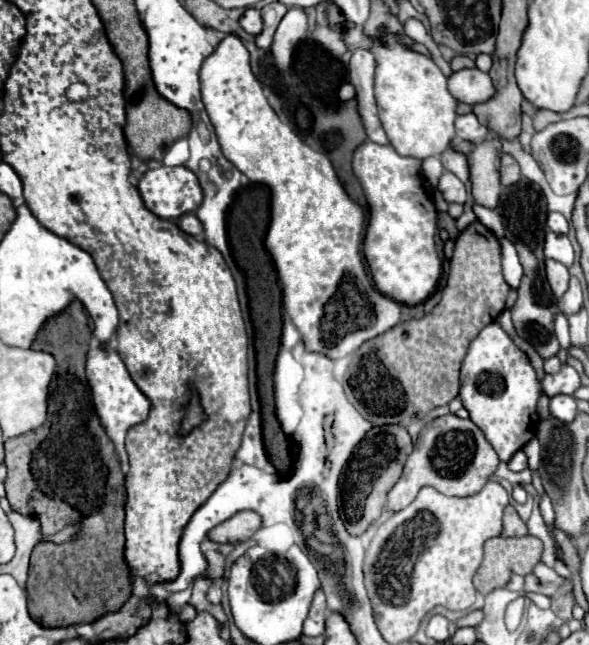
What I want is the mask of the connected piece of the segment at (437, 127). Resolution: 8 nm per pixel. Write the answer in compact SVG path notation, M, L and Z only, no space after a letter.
M380 27L378 33L372 37L372 51L374 51L374 63L376 63L374 97L378 105L378 115L390 139L390 145L396 149L396 153L404 157L416 157L416 159L426 159L432 155L438 157L454 139L454 119L456 119L456 105L458 105L458 101L448 93L446 77L430 57L408 49L400 41L400 35L390 31L384 33L384 27Z

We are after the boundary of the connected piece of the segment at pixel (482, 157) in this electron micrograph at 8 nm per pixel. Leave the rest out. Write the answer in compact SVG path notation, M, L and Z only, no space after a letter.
M488 139L484 145L476 145L468 155L472 165L472 197L478 205L496 209L502 185L500 185L500 139Z

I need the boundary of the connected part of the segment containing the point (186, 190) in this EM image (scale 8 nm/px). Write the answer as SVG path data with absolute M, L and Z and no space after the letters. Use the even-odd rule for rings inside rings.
M158 167L158 169L150 169L142 175L140 183L138 183L138 191L146 203L146 207L162 217L162 219L180 219L186 213L192 213L200 207L204 195L202 195L202 187L198 183L198 177L188 169L188 167Z

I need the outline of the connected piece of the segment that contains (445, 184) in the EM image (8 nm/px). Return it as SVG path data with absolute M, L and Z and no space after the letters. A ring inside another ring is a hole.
M444 171L438 187L440 187L440 191L448 203L460 203L462 205L466 201L466 187L454 173Z

